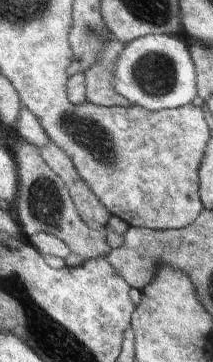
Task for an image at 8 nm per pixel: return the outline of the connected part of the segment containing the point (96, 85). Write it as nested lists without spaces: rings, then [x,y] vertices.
[[[116,40],[107,41],[99,53],[99,63],[93,69],[87,69],[85,77],[86,102],[103,107],[130,107],[123,95],[119,95],[113,87],[117,59],[121,57],[125,44]]]

